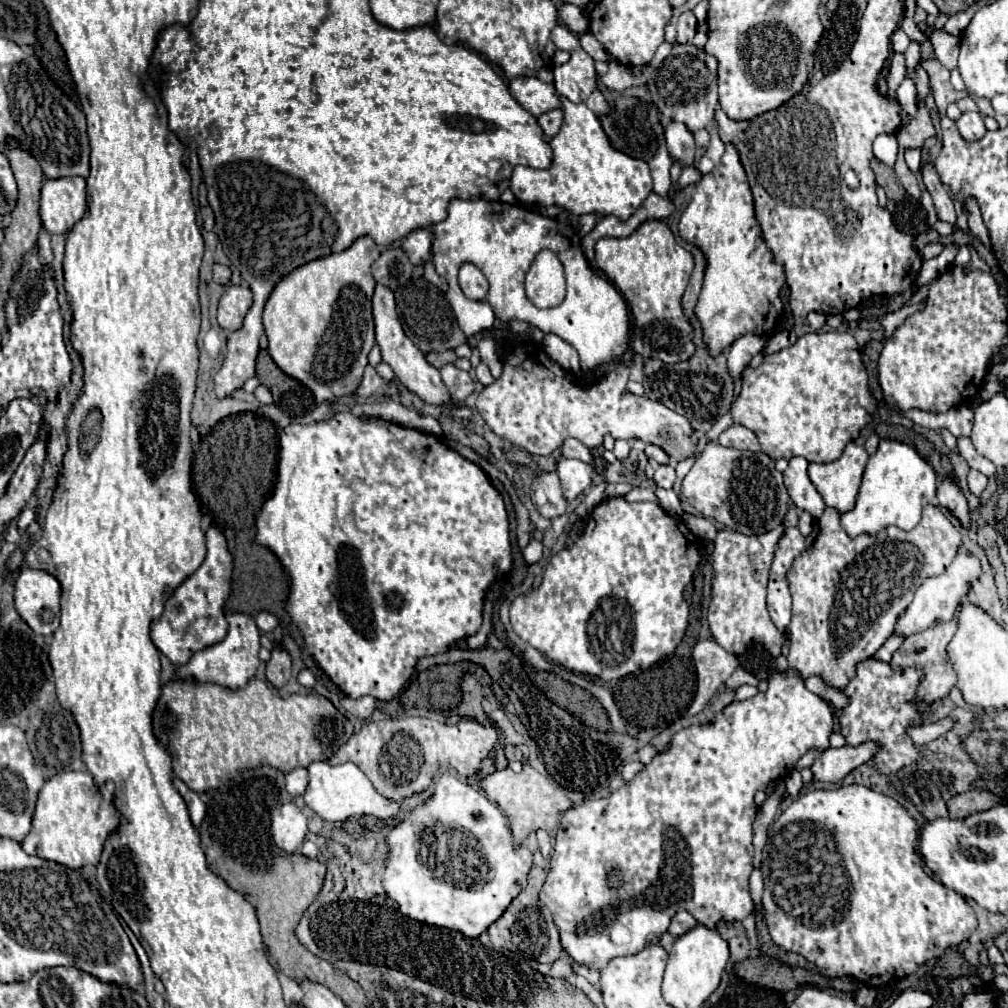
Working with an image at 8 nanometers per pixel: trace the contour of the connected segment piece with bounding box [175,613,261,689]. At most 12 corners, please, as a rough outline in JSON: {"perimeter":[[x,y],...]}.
{"perimeter":[[227,617],[219,645],[175,669],[183,681],[245,687],[259,667],[259,629]]}

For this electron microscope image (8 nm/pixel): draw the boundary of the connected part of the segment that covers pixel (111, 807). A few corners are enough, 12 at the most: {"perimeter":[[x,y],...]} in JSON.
{"perimeter":[[51,777],[23,851],[97,865],[117,829],[115,785]]}

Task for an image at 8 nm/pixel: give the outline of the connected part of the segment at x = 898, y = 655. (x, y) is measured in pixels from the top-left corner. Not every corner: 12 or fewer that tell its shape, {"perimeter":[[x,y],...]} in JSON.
{"perimeter":[[955,621],[911,635],[893,653],[895,671],[925,675],[917,701],[941,701],[955,685],[945,647]]}

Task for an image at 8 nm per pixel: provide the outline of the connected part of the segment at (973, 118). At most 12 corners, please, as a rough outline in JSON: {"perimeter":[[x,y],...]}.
{"perimeter":[[963,113],[957,129],[967,141],[977,141],[987,131],[979,113]]}

